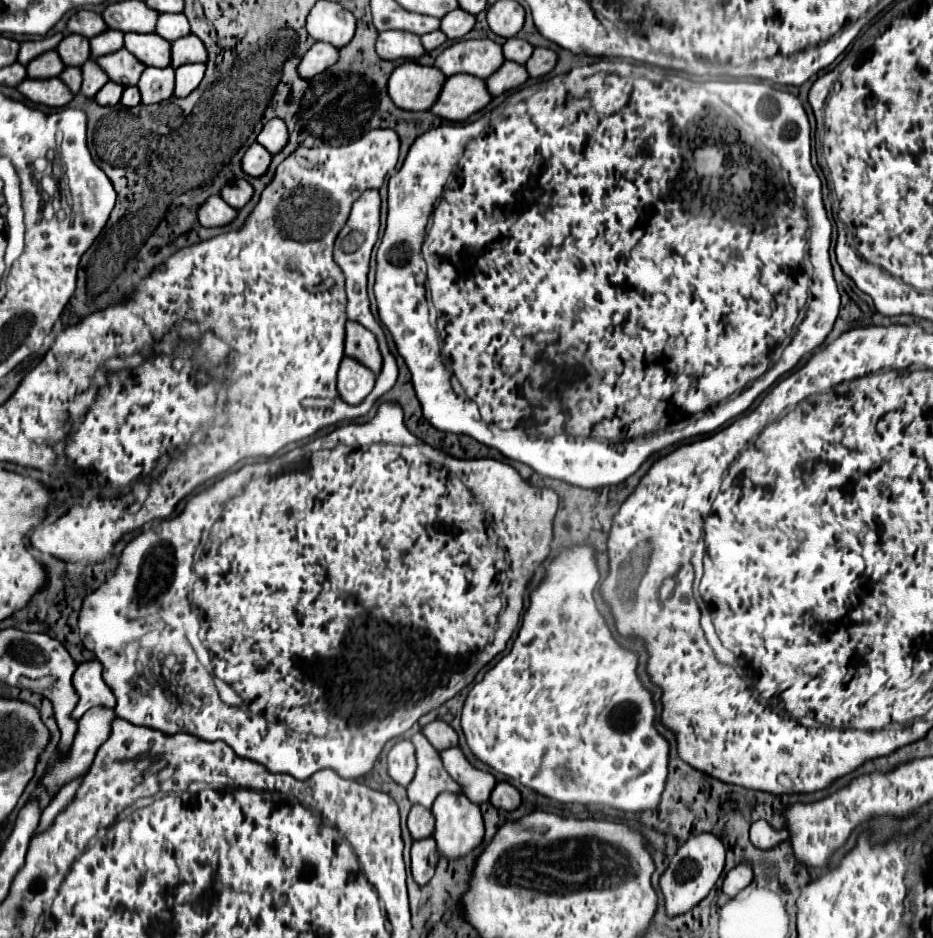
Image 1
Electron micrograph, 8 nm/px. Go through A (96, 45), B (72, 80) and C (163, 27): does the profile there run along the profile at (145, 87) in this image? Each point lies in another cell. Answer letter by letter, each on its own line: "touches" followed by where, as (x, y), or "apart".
A: apart
B: apart
C: apart

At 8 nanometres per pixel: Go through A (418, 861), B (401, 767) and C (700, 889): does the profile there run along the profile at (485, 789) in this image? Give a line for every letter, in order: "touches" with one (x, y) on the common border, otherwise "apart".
A: apart
B: apart
C: apart

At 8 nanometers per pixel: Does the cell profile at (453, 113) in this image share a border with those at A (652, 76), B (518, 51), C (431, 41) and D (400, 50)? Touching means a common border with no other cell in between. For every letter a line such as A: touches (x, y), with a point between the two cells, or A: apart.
A: touches (456, 122)
B: apart
C: apart
D: apart

